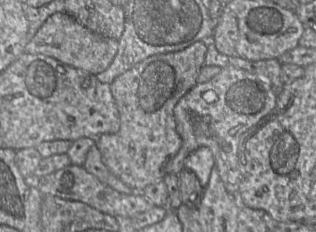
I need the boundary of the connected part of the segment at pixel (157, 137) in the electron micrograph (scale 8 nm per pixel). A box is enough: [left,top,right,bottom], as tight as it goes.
[96,41,207,192]

